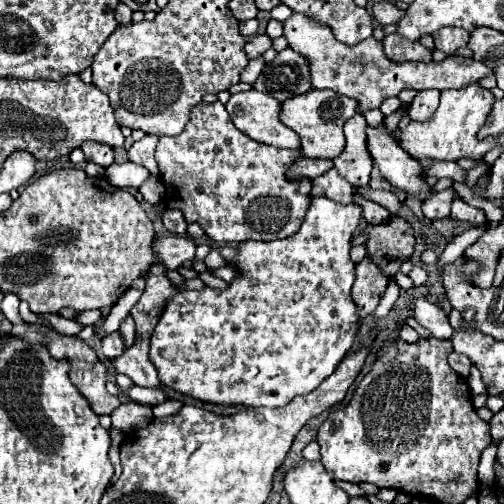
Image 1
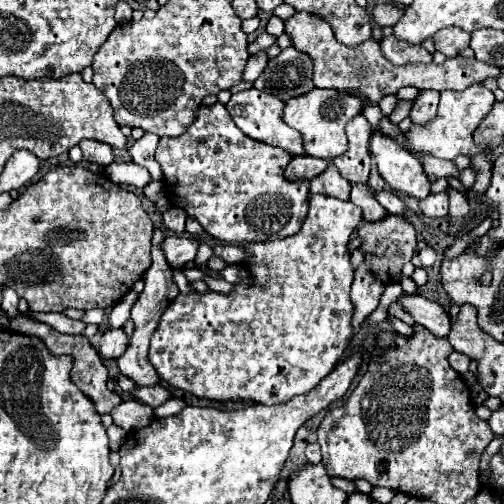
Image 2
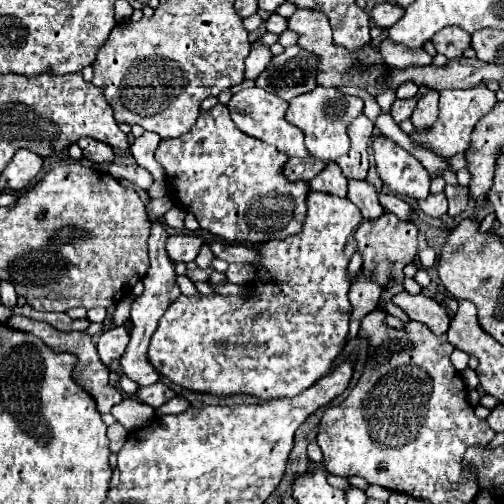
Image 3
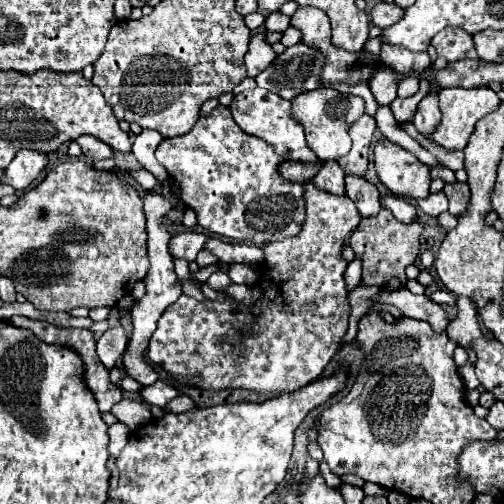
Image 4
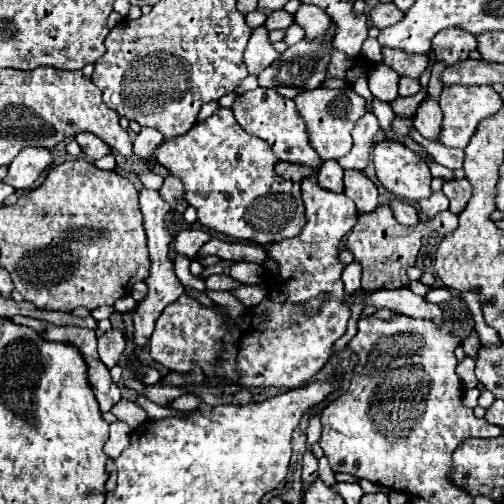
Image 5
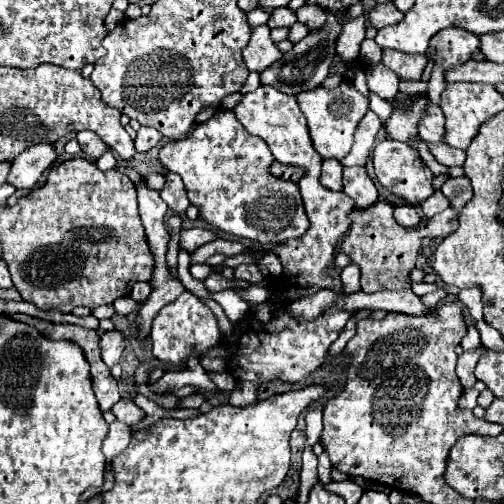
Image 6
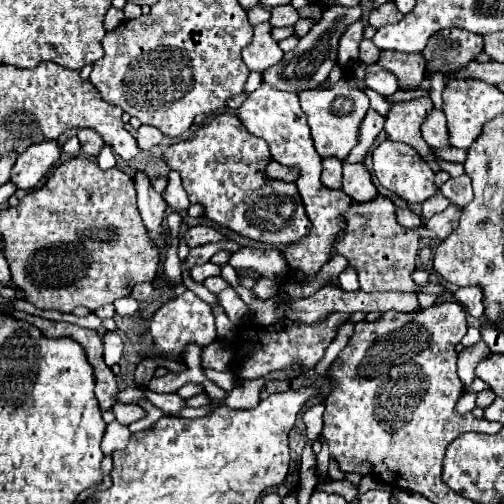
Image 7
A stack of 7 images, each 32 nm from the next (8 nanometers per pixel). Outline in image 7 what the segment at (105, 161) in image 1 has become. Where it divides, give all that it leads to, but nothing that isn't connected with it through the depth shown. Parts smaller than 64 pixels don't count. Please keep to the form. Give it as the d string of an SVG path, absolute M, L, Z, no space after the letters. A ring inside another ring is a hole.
M82 128L76 132L78 140L80 140L80 146L82 146L82 152L86 156L98 156L100 154L100 148L104 146L104 140L100 140L100 134L96 130L90 130L90 128Z

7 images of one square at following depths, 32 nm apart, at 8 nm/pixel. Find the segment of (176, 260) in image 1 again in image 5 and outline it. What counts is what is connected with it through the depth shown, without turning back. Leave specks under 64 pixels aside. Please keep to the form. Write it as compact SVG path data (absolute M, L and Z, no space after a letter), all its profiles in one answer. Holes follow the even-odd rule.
M190 228L190 230L180 230L174 240L174 248L178 254L184 254L188 258L194 258L196 252L200 250L202 244L210 240L210 232L202 228Z

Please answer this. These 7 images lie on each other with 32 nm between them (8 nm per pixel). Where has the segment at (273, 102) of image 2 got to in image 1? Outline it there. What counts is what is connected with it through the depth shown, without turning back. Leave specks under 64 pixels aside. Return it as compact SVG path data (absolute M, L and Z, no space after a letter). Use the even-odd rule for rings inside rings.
M252 88L248 92L232 94L232 98L226 104L226 110L232 116L232 122L236 124L236 128L242 130L252 140L272 144L272 146L278 146L278 148L300 150L300 138L296 136L296 132L292 132L292 128L288 128L280 122L280 102L276 98Z

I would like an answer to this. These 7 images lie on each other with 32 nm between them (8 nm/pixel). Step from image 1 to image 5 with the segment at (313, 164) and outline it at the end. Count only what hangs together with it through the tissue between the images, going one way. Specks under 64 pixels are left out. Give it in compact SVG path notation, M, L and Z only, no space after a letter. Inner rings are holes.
M276 162L274 172L284 178L284 180L292 180L292 182L300 182L302 178L306 178L312 170L306 166L298 166L298 164L288 164L288 162Z

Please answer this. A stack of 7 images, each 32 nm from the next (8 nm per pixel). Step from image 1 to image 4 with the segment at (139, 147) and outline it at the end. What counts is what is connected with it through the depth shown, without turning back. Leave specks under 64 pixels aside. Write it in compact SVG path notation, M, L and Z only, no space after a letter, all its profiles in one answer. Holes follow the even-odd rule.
M142 130L142 134L138 134L134 140L132 154L146 170L150 170L160 182L164 182L168 178L168 172L164 172L164 168L154 158L154 150L158 148L160 142L162 142L162 136L156 130Z

